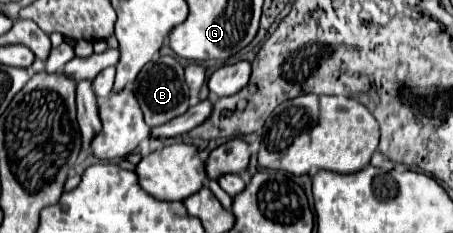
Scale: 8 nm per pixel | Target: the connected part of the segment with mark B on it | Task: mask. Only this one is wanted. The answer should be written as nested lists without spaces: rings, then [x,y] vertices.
[[[154,57],[144,69],[140,71],[140,77],[136,77],[132,87],[140,109],[144,111],[144,119],[150,127],[164,125],[172,121],[174,117],[188,111],[188,87],[184,83],[184,67],[174,57]]]

